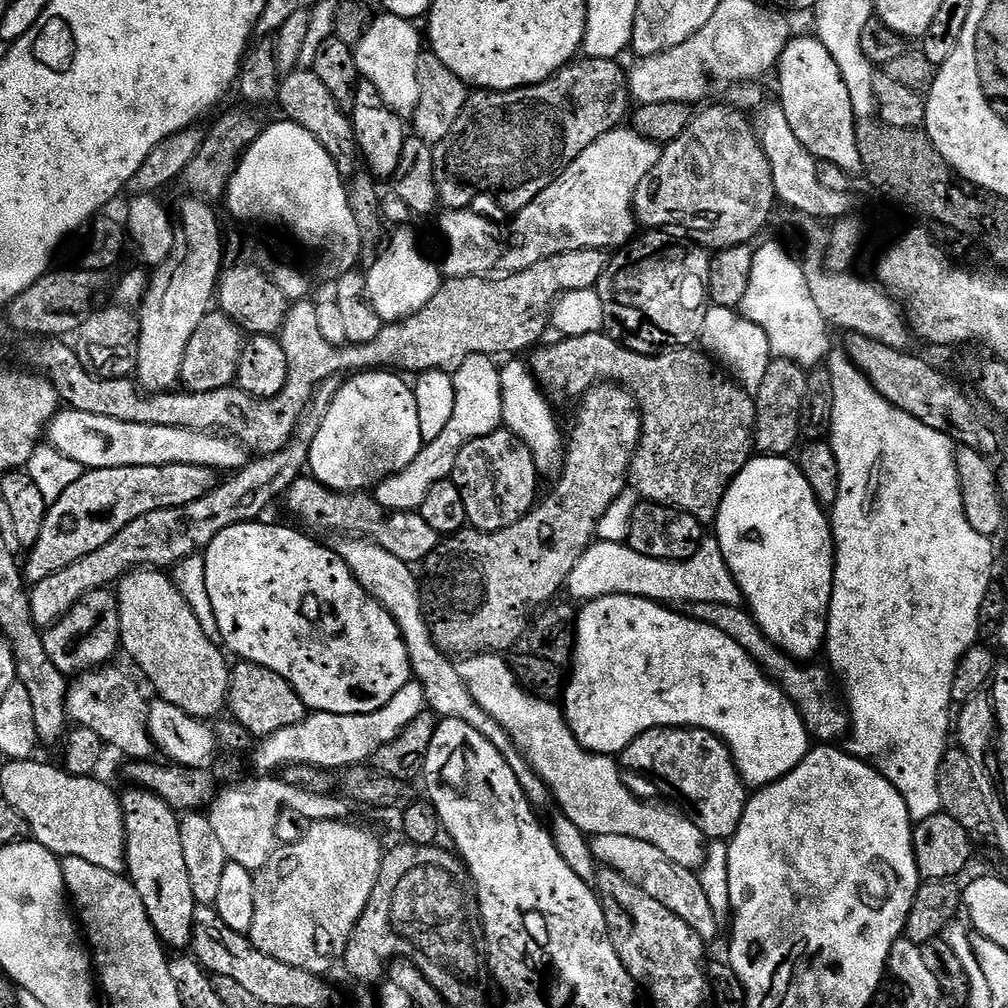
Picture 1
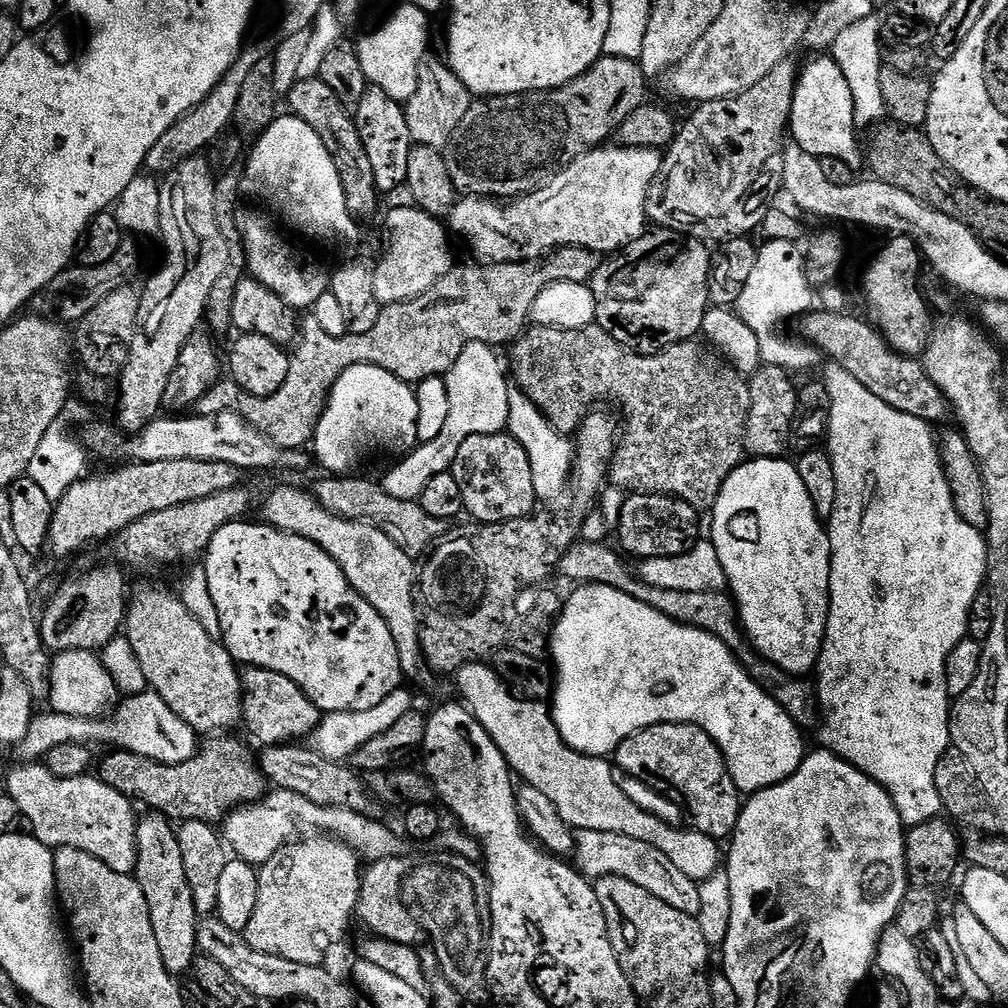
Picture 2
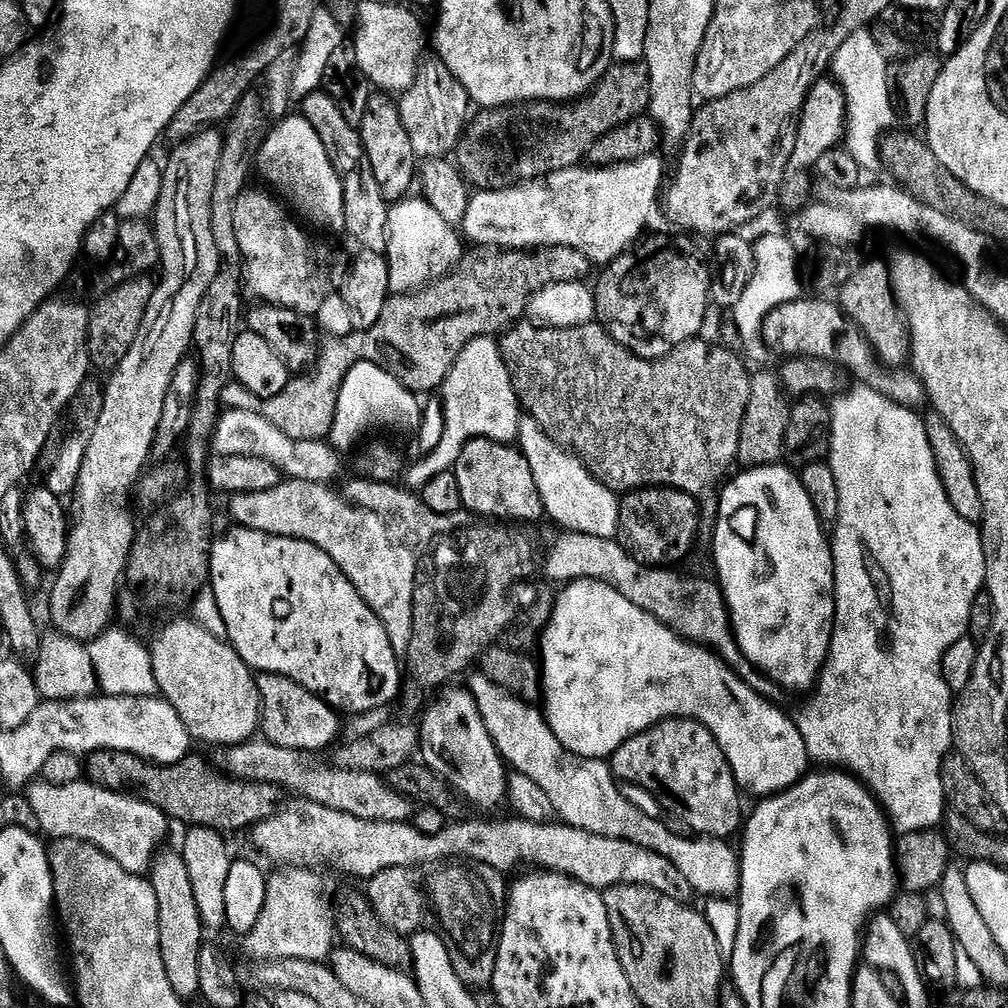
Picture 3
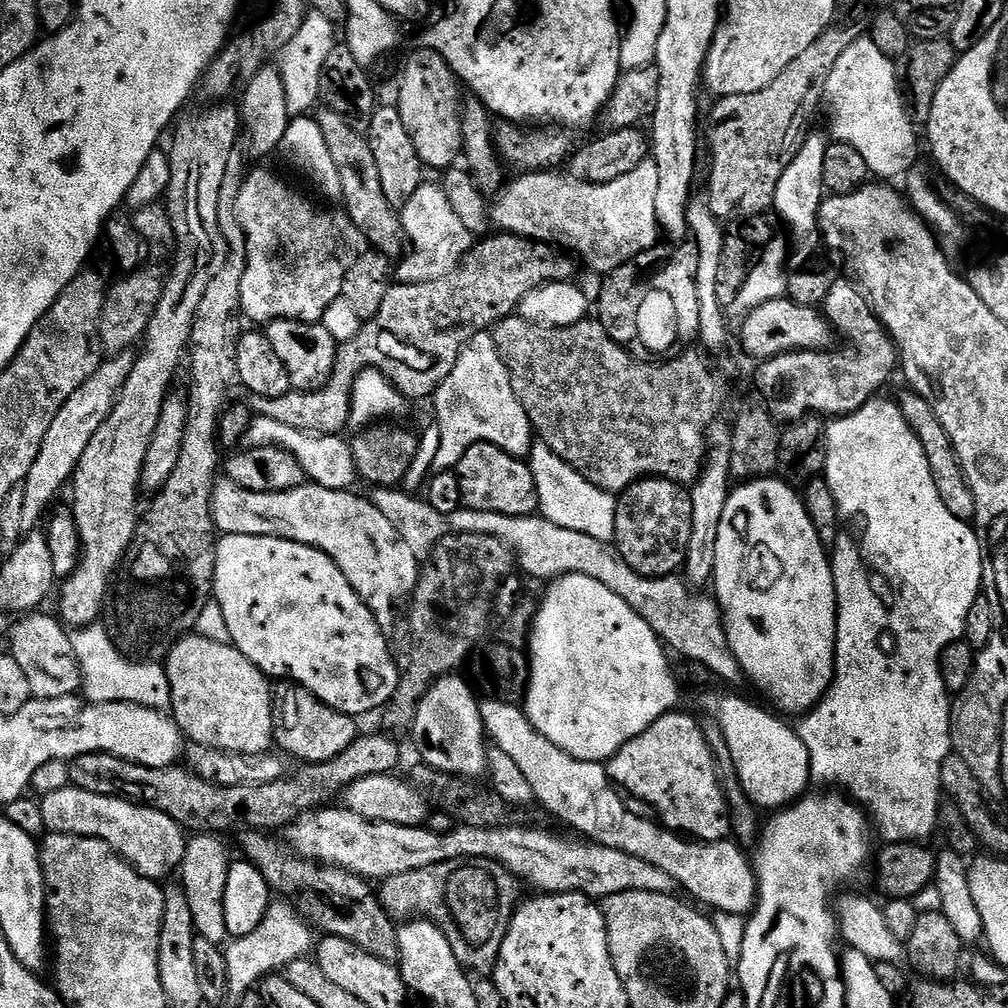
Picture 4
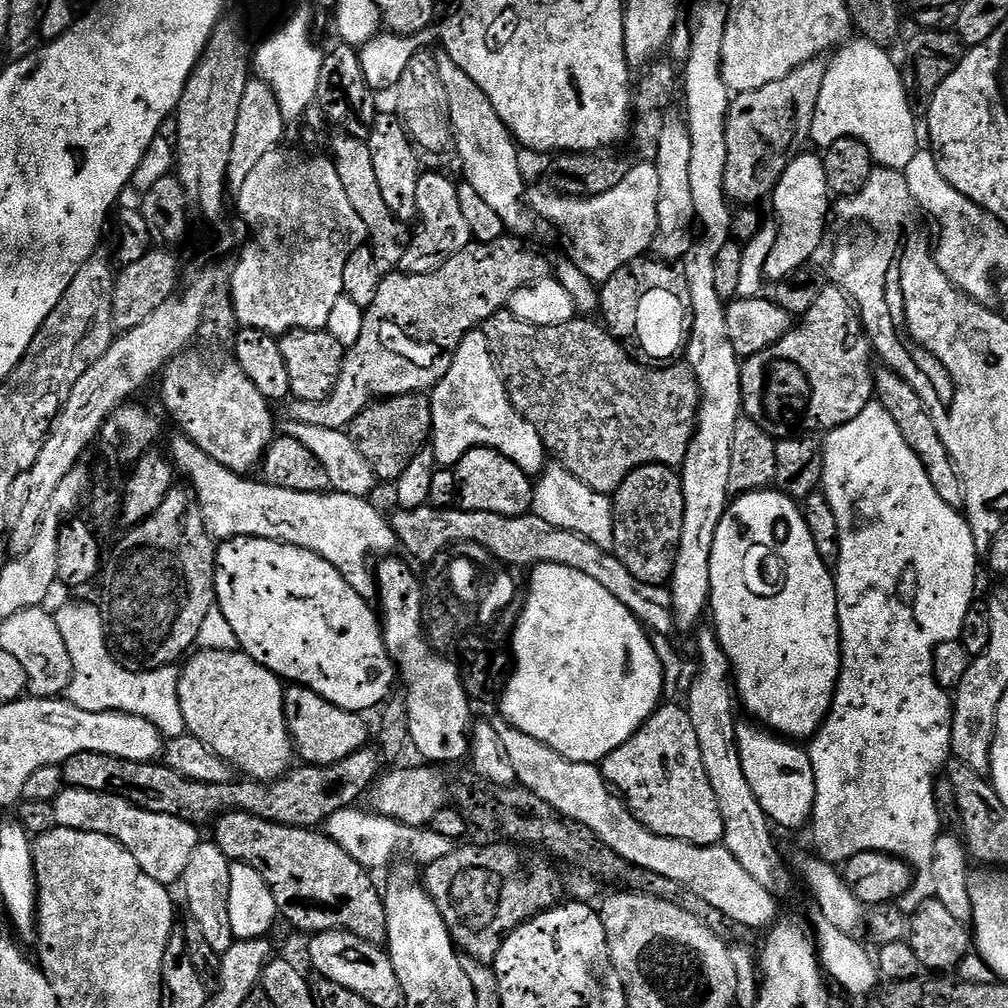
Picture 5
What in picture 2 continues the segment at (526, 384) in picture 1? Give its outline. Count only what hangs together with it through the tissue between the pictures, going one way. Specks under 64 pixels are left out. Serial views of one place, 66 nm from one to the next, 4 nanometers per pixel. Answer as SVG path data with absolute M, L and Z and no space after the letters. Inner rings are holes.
M519 390L509 391L510 414L508 415L508 435L513 436L520 443L522 450L530 458L530 474L534 474L534 490L537 501L556 500L567 493L572 478L574 463L574 444L567 436L563 436L543 414L526 398L526 394Z

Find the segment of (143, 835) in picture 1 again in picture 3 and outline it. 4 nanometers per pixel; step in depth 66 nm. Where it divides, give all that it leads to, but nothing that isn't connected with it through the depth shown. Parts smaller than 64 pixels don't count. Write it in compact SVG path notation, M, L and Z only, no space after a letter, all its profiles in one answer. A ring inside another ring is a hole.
M179 851L157 852L152 861L150 879L154 886L154 895L158 897L158 942L162 956L162 966L166 970L166 978L185 1002L194 1001L200 995L198 986L198 954L205 943L206 929L200 921L193 887L190 886L190 872L186 870L183 855Z

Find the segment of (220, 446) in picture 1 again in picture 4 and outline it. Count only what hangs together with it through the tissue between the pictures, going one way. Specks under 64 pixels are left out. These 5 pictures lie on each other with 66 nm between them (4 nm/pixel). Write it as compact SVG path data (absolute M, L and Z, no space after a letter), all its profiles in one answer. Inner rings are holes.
M256 414L249 419L248 431L244 433L242 440L249 449L266 446L288 451L297 460L305 477L311 483L343 492L351 489L352 483L357 483L358 477L349 441L347 439L339 440L340 438L336 434L322 436L318 432L294 430L292 426L285 426L282 422L274 422L274 418L266 418Z

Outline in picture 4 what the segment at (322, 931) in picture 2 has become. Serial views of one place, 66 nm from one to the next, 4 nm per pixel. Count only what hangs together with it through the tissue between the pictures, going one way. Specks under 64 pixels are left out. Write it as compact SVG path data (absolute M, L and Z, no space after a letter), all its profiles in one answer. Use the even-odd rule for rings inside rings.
M269 903L264 920L258 928L250 930L250 934L245 936L235 937L224 948L226 982L228 983L227 999L232 1002L241 1000L265 978L287 969L290 962L305 959L314 948L312 935L314 932L308 921L297 913L291 903Z

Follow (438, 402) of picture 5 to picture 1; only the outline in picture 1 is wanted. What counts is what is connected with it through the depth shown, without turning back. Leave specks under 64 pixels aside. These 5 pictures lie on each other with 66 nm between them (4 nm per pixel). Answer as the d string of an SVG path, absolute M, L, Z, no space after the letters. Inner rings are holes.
M471 356L458 366L452 376L454 382L454 415L438 438L427 441L424 448L398 474L388 477L375 485L376 501L390 512L415 512L422 506L422 498L434 482L449 479L452 467L460 449L465 448L474 438L482 438L496 431L502 424L502 396L500 394L500 368L491 356Z

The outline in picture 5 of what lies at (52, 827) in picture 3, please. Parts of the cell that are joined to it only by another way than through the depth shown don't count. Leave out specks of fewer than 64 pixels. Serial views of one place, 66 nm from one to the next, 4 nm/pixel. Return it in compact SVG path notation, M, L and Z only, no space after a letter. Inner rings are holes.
M65 787L51 805L59 827L106 834L114 838L122 846L126 846L130 854L134 854L134 862L142 866L147 876L165 886L172 886L175 880L177 883L183 877L190 862L190 854L194 854L196 845L202 840L202 836L196 833L199 831L195 824L187 824L185 820L174 818L170 814L147 812L128 800L101 792Z

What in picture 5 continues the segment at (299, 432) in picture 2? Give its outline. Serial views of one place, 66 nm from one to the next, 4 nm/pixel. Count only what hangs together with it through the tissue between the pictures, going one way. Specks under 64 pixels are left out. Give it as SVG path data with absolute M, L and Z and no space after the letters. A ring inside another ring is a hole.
M511 234L499 236L489 244L475 242L454 253L445 264L426 274L414 274L407 270L392 270L381 279L374 294L374 302L364 309L362 334L358 342L347 349L338 374L334 390L325 400L302 402L297 400L287 405L293 421L306 426L326 426L326 430L347 429L352 419L363 408L377 398L389 396L410 396L424 394L436 387L436 383L447 374L460 340L468 332L475 332L494 314L509 307L511 296L524 285L532 285L538 280L549 279L550 260L540 252L535 252L523 239Z

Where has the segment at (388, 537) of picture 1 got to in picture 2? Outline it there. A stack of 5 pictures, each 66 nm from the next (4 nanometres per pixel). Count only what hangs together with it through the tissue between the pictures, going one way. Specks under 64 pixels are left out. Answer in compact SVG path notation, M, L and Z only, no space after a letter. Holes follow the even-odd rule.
M332 474L328 480L320 480L314 487L317 502L330 514L347 520L363 520L376 525L387 534L395 544L413 558L425 555L437 542L445 539L450 532L447 520L430 518L426 510L415 500L398 500L386 494L383 483L363 480L357 474ZM425 551L425 552L424 552ZM424 552L424 553L423 553ZM421 555L421 556L420 556ZM420 556L420 557L419 557Z

